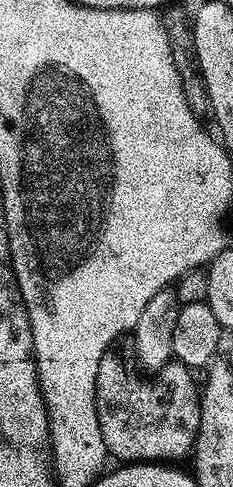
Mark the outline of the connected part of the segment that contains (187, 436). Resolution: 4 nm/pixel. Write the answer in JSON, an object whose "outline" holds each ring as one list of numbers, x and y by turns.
{"outline":[[116,352,105,354,99,364,97,411,106,451,125,464,165,464,168,458,188,459,197,445,201,415,201,390,198,379,193,379,194,371,171,360,152,375,153,382,144,382,142,375,133,370]]}

